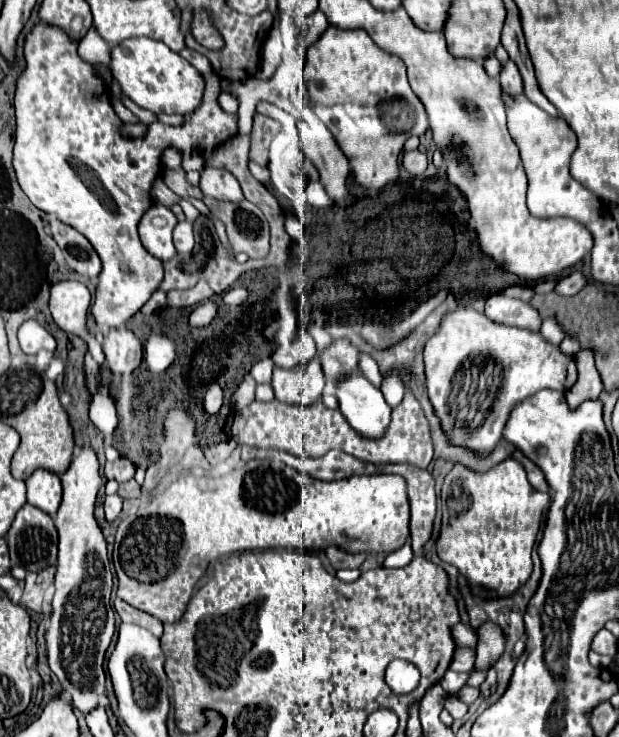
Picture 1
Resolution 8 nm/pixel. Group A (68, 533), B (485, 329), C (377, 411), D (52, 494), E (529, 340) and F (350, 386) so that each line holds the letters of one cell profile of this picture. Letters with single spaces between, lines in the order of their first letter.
A
B E
C F
D

